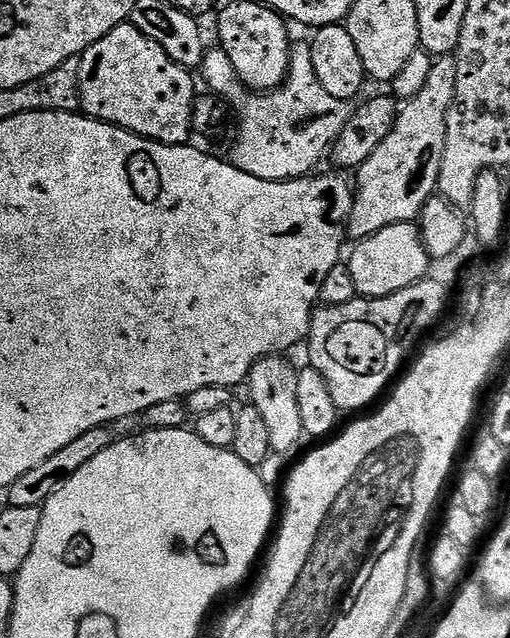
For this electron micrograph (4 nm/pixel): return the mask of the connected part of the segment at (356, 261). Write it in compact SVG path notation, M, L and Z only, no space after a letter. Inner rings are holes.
M415 223L395 224L378 230L355 245L352 257L346 260L350 278L354 278L357 297L381 300L383 296L406 290L429 275L430 257L424 248L423 238Z

